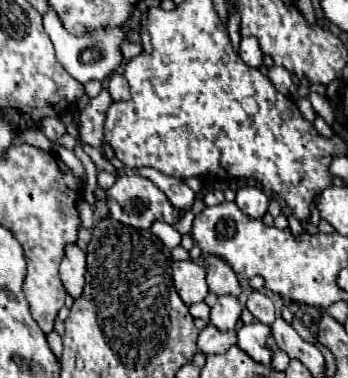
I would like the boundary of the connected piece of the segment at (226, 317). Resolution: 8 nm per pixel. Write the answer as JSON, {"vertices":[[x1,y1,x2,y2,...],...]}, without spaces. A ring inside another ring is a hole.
{"vertices":[[221,295,217,297,217,303,211,307,211,323,221,331,235,329,241,313,243,313,243,305,237,297]]}

